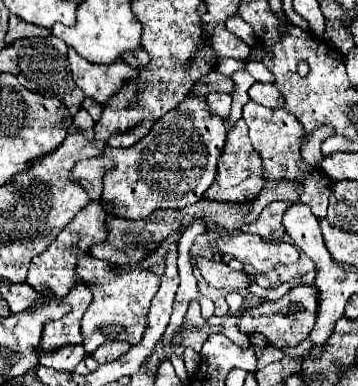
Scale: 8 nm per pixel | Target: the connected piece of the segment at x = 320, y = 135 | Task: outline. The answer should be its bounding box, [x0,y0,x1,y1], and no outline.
[301,125,333,165]

